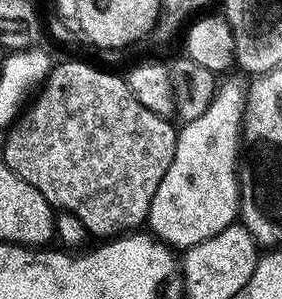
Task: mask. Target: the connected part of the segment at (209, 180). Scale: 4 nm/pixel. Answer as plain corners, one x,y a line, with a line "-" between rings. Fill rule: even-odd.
224,80
203,117
195,117
178,130
171,169
163,173
163,181
155,189
147,220
148,230
168,247
188,249
234,226
241,205
239,148
243,143
246,94
244,82

